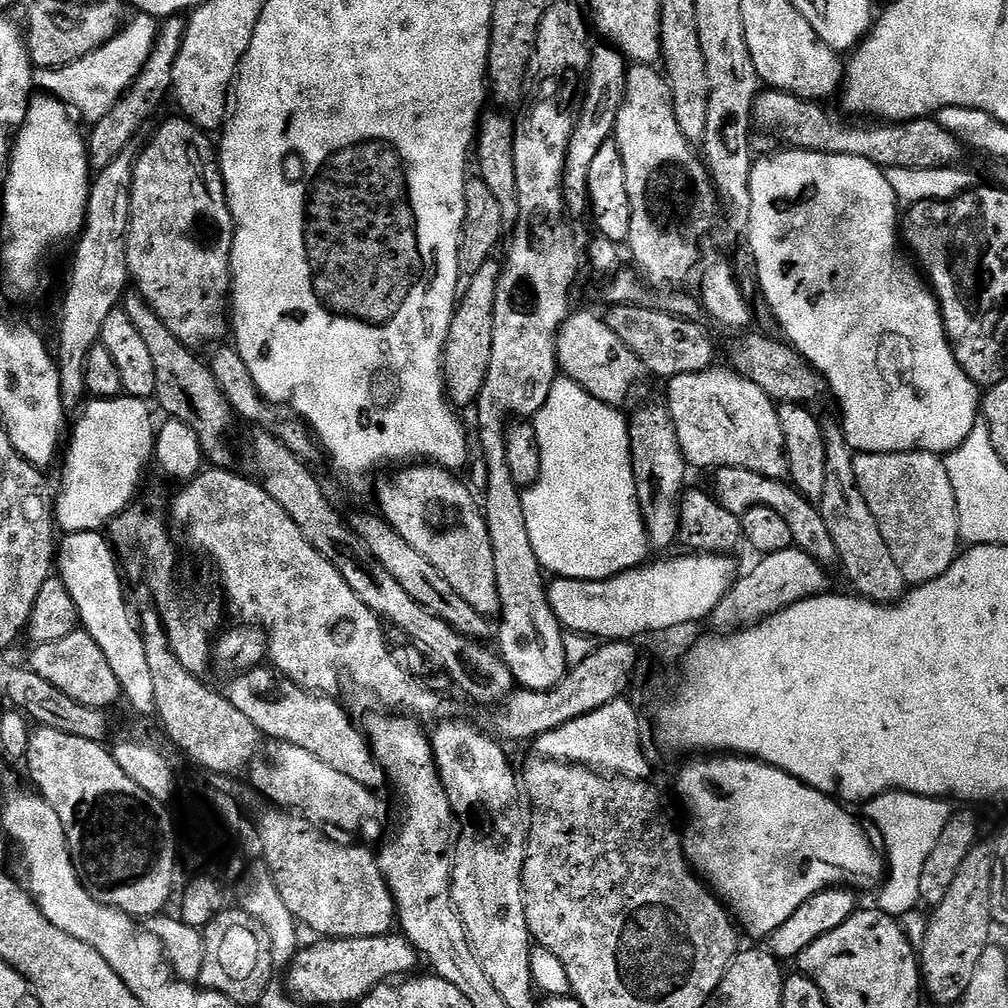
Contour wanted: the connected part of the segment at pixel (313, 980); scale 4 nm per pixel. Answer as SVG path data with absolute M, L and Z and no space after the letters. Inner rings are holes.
M403 934L356 939L320 938L315 942L317 944L312 944L309 948L301 947L286 968L287 991L301 1005L355 1005L364 996L369 996L379 984L415 973L416 963L421 963L422 960L416 947Z

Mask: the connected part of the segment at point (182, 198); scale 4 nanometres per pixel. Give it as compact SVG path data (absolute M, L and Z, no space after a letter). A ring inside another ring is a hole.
M177 118L178 120L168 120L156 133L152 136L152 141L141 150L140 156L135 157L136 169L134 170L134 178L132 179L132 217L128 223L128 274L131 283L134 285L135 291L140 295L145 302L150 306L150 310L154 310L154 314L158 314L158 318L162 318L162 322L166 322L166 327L169 328L170 334L174 334L174 338L178 338L182 343L187 344L189 348L196 350L199 349L199 344L204 344L207 340L216 340L212 342L220 342L225 339L226 333L230 328L230 293L232 290L232 243L234 242L234 234L236 233L236 227L232 221L232 207L228 205L228 195L224 189L224 179L220 173L220 158L218 155L217 145L214 143L213 138L207 131L199 128L198 125L194 125L191 121L185 118Z

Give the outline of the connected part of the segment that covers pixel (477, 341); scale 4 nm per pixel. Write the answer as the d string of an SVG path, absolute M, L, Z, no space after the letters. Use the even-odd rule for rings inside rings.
M495 259L486 261L482 270L470 278L470 286L463 288L448 327L444 343L444 382L448 399L457 410L471 409L482 394L482 386L486 386L490 346L494 343L494 298L498 294L499 277L500 264Z

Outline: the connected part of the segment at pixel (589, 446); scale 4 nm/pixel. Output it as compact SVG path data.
M557 378L554 382L554 386L550 390L550 398L546 398L546 406L542 406L542 410L536 417L534 418L534 423L536 426L536 433L538 434L538 446L542 450L542 470L538 474L538 482L534 482L530 485L529 488L523 489L520 493L520 497L522 498L522 515L526 518L526 531L530 534L530 546L534 548L534 554L538 556L538 562L540 563L541 569L545 573L551 574L553 577L559 578L565 576L566 578L574 578L575 580L605 580L606 578L610 578L611 576L616 576L619 572L625 572L626 570L630 570L631 568L641 567L649 559L648 556L648 547L650 547L650 541L648 538L648 533L644 531L644 519L642 518L642 514L640 513L640 503L638 502L638 498L636 497L636 483L634 482L634 470L632 469L632 455L630 454L630 438L628 437L628 421L622 415L619 416L617 409L610 404L603 404L602 402L598 402L598 398L594 398L590 394L586 394L586 390L582 390L582 386L580 384L574 383L573 380L567 378Z

